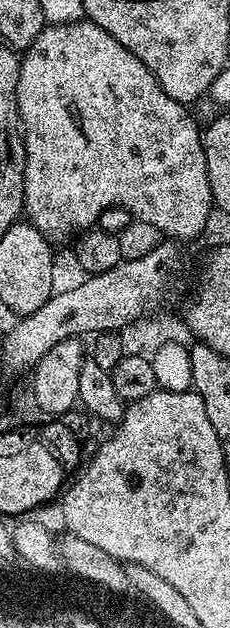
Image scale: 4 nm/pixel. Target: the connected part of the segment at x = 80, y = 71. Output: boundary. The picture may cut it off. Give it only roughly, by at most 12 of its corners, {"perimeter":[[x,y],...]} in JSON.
{"perimeter":[[121,41],[22,52],[29,222],[123,207],[171,241],[213,204],[200,124]]}

